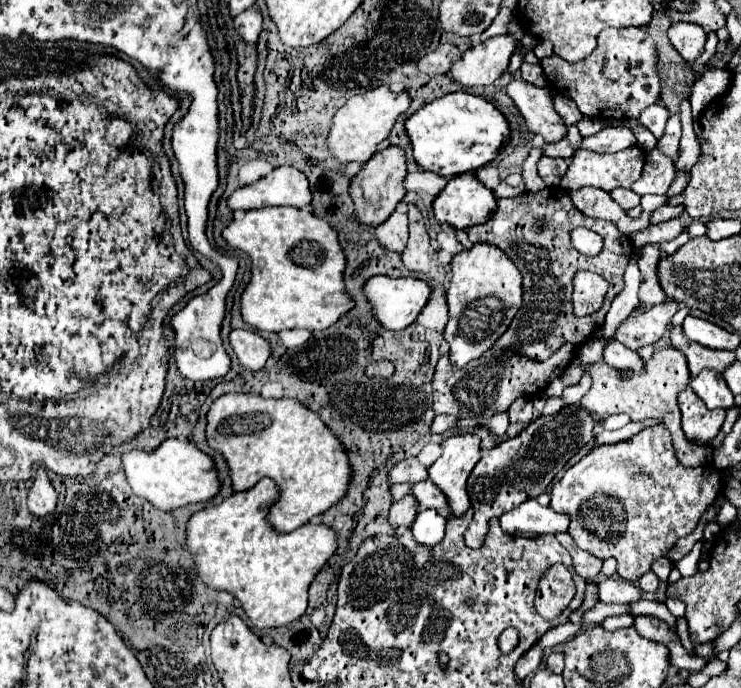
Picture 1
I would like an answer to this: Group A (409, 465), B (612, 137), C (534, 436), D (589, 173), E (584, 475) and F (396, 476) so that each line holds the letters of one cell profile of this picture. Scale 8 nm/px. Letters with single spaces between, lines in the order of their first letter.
A F
B
C
D
E

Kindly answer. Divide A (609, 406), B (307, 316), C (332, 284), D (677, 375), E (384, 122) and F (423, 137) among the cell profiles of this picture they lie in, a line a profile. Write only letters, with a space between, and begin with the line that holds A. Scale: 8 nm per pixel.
A D
B C
E
F

